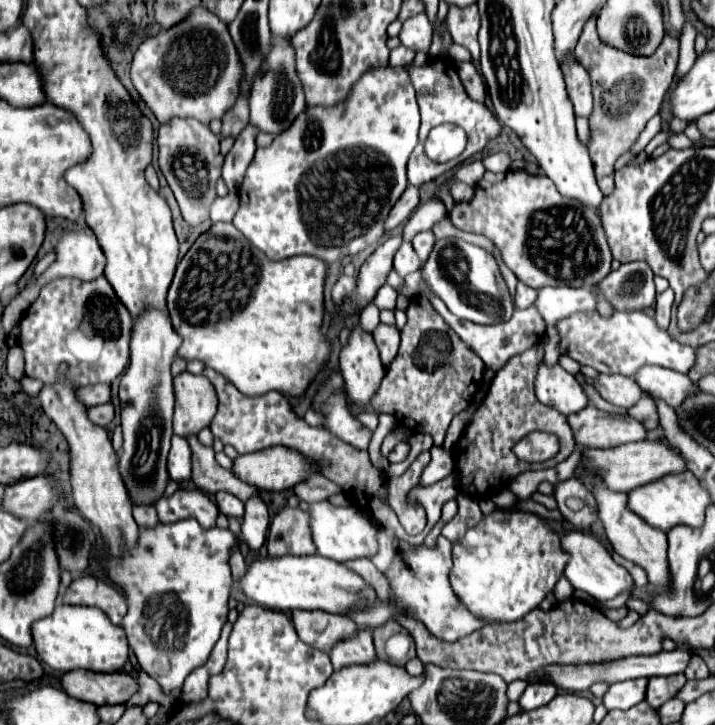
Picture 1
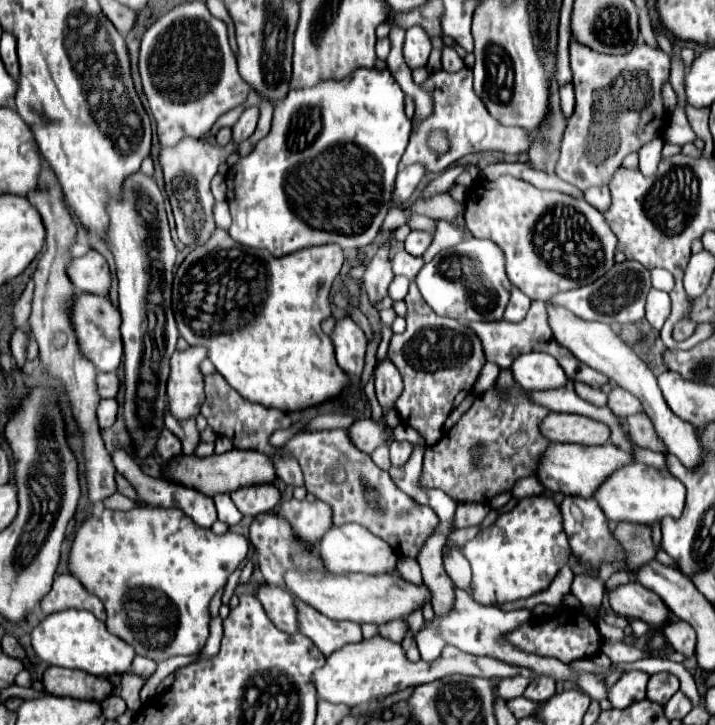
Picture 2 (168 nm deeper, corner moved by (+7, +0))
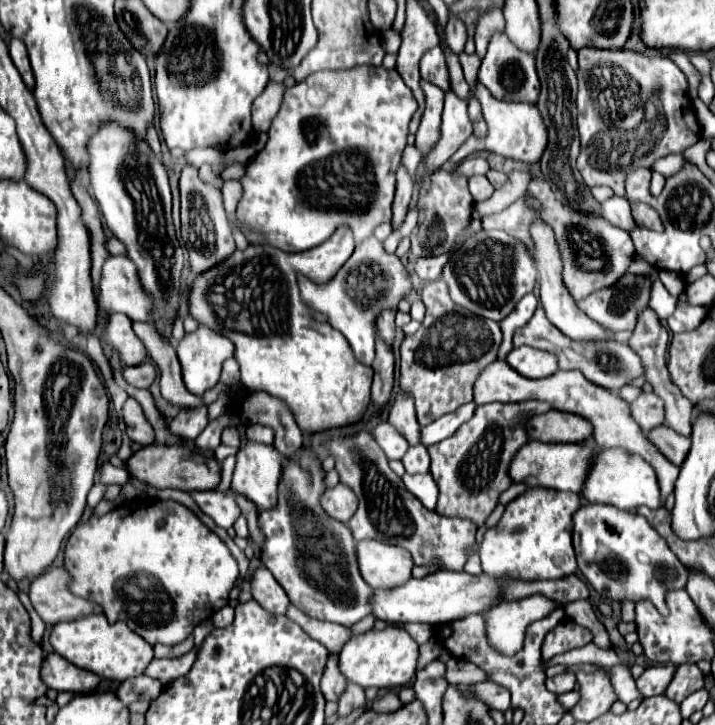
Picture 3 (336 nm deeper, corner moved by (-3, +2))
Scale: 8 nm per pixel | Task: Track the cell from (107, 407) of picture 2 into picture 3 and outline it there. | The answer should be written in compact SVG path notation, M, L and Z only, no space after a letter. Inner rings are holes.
M129 398L129 400L125 402L125 406L123 406L123 420L125 420L125 426L127 426L127 436L129 436L133 442L137 442L137 444L141 444L141 446L155 442L153 428L151 428L151 424L147 422L141 406L139 406L133 398Z

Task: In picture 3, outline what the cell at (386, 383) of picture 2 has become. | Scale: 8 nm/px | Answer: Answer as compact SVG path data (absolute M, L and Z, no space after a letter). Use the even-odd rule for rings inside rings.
M399 392L391 410L389 410L389 424L403 434L403 438L409 442L409 446L421 444L421 426L415 416L413 398L409 394Z

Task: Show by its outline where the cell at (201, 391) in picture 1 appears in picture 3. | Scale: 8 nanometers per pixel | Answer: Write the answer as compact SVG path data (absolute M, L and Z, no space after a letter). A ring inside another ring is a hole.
M199 324L199 328L195 332L185 334L185 338L177 344L177 356L183 368L183 380L187 390L191 390L193 394L201 396L207 388L213 388L219 382L219 374L221 374L221 366L227 358L231 358L235 352L235 346L231 340L227 340L227 336L211 330L209 326Z

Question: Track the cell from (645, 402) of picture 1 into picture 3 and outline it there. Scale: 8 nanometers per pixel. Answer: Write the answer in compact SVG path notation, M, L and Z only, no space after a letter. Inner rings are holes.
M665 424L659 426L659 430L651 430L647 432L649 440L661 450L661 454L665 454L667 460L671 460L675 466L681 466L683 460L687 458L691 440L683 438L681 434L675 434L671 428L667 428Z

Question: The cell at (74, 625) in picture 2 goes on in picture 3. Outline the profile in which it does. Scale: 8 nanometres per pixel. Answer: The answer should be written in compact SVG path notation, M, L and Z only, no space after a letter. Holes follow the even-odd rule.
M89 614L87 618L73 622L59 622L51 628L51 646L71 664L113 682L123 682L131 676L143 674L153 660L153 646L149 642L143 642L143 638L129 630L123 620L109 624L103 614Z

